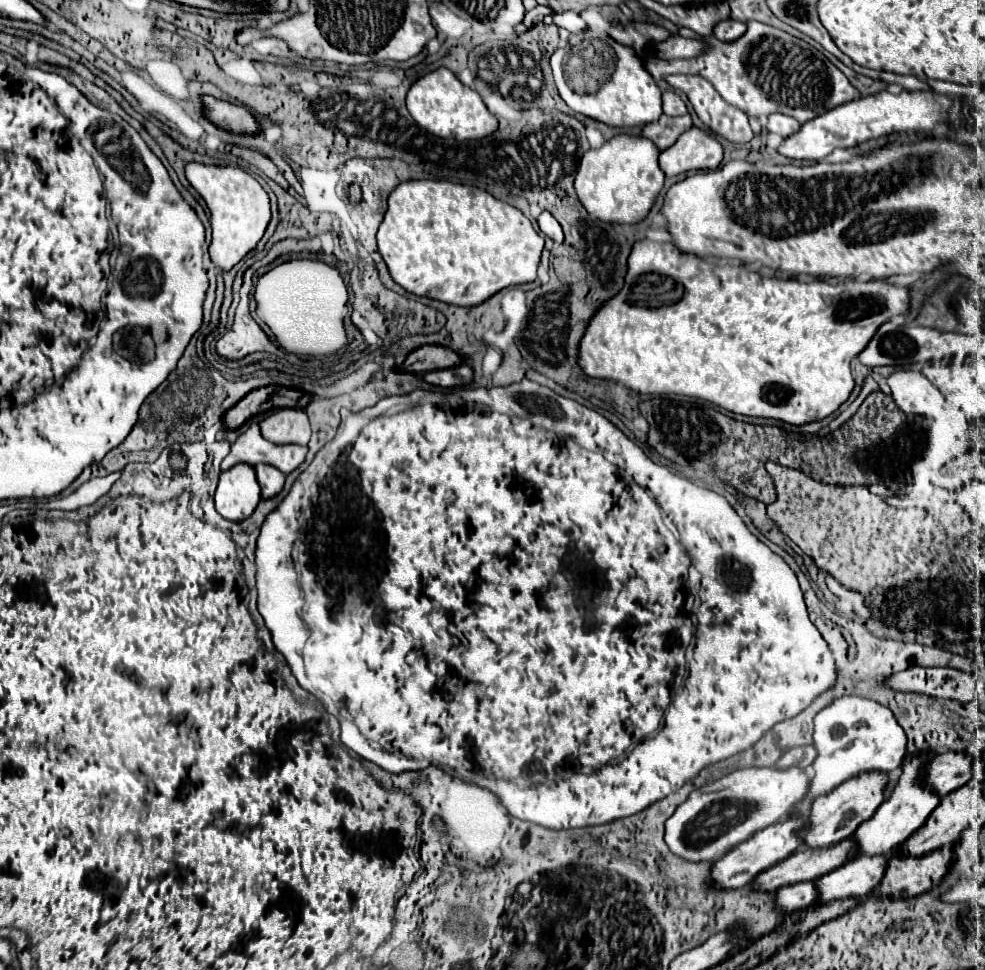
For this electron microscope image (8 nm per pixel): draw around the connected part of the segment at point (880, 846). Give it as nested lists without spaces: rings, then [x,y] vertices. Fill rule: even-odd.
[[[908,757],[904,763],[904,773],[894,787],[894,791],[878,805],[874,815],[858,825],[858,829],[852,835],[852,841],[856,843],[856,857],[860,855],[884,855],[886,859],[892,859],[896,847],[900,847],[932,813],[932,809],[938,805],[938,795],[928,791],[922,781],[920,773],[924,767],[924,757]]]

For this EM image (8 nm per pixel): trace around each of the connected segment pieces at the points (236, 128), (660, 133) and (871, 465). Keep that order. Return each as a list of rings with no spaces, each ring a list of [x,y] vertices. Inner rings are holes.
[[[204,97],[204,103],[208,119],[212,119],[216,125],[234,133],[258,133],[256,119],[250,115],[248,109],[212,97]]]
[[[662,115],[658,121],[648,123],[642,129],[642,135],[648,137],[650,141],[656,143],[658,149],[668,149],[684,131],[688,131],[692,127],[692,117],[690,115],[682,115],[682,117],[670,117],[670,115]]]
[[[872,391],[850,421],[846,421],[842,427],[838,427],[826,437],[818,435],[816,437],[788,435],[788,437],[786,431],[780,429],[780,437],[768,441],[768,445],[772,445],[772,457],[768,459],[782,463],[786,467],[796,467],[820,483],[866,485],[866,487],[880,483],[886,485],[892,493],[904,493],[912,477],[912,465],[922,459],[928,447],[926,419],[920,417],[920,435],[918,435],[918,417],[900,411],[894,405],[892,397],[882,391]]]

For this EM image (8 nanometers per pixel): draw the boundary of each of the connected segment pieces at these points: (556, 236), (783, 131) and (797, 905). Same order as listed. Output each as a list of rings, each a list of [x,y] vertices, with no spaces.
[[[542,211],[540,217],[538,217],[538,225],[540,225],[540,231],[542,231],[544,235],[548,235],[550,239],[554,239],[554,243],[562,243],[562,241],[564,241],[562,227],[560,227],[560,223],[552,217],[552,213]]]
[[[772,113],[768,117],[768,131],[770,133],[778,133],[780,137],[788,137],[788,135],[796,133],[798,129],[800,129],[800,123],[794,117],[780,115],[780,113]]]
[[[812,881],[788,885],[784,889],[778,889],[774,905],[782,915],[790,915],[798,909],[806,909],[806,905],[816,901],[816,889]]]

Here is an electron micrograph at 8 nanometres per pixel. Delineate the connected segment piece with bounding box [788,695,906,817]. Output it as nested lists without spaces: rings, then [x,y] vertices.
[[[848,695],[832,701],[814,717],[814,749],[818,755],[812,763],[814,777],[810,779],[808,793],[802,801],[792,805],[788,817],[804,815],[816,797],[832,791],[850,777],[870,771],[888,773],[896,769],[906,755],[906,735],[888,707],[864,697]]]

